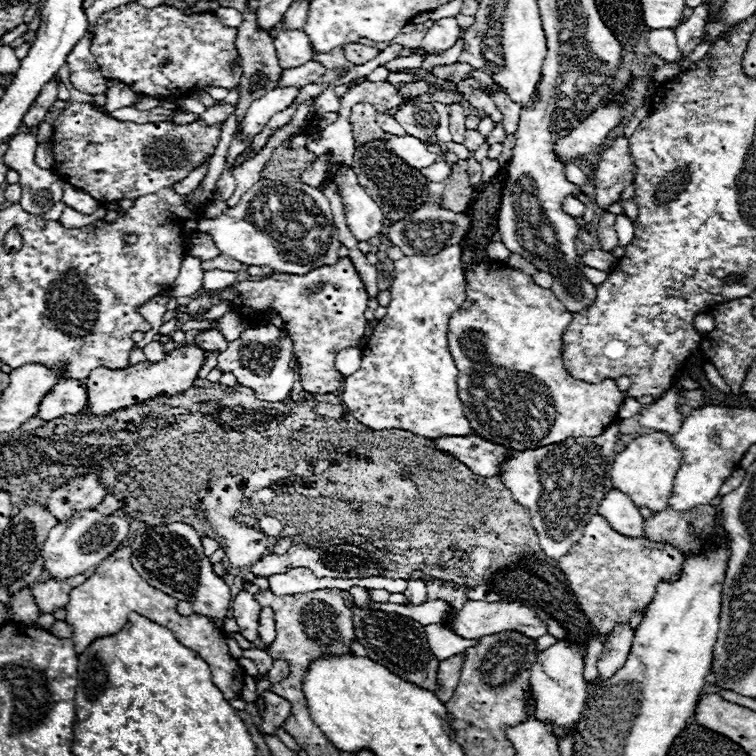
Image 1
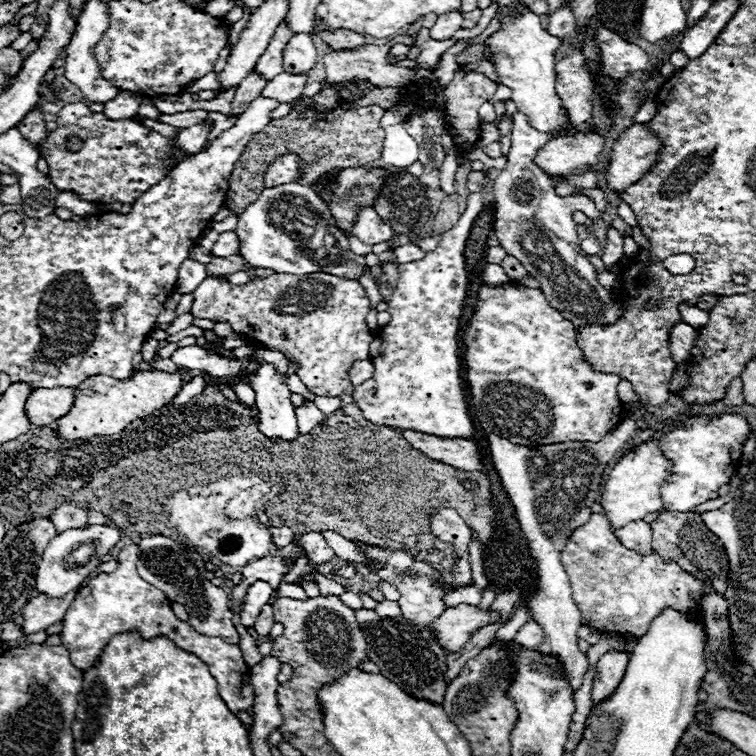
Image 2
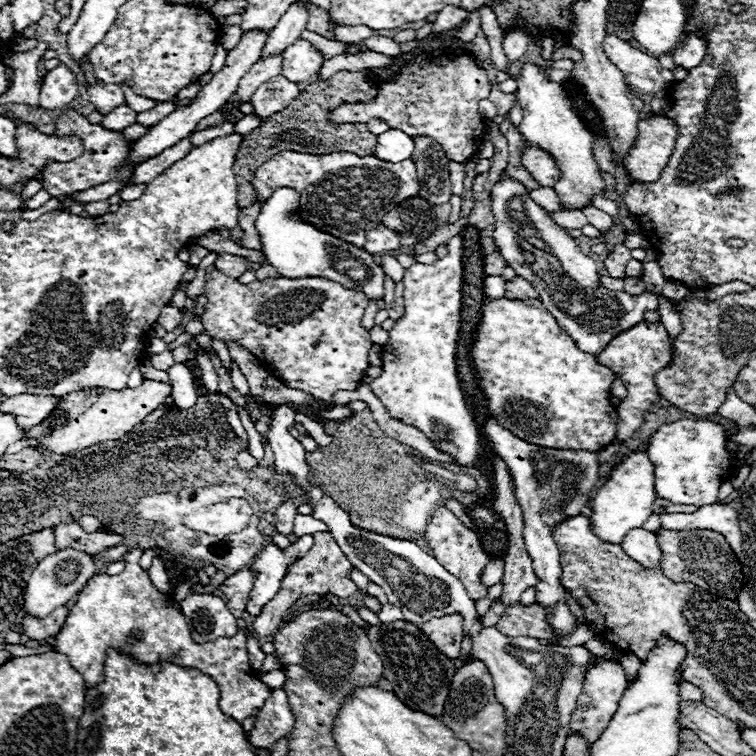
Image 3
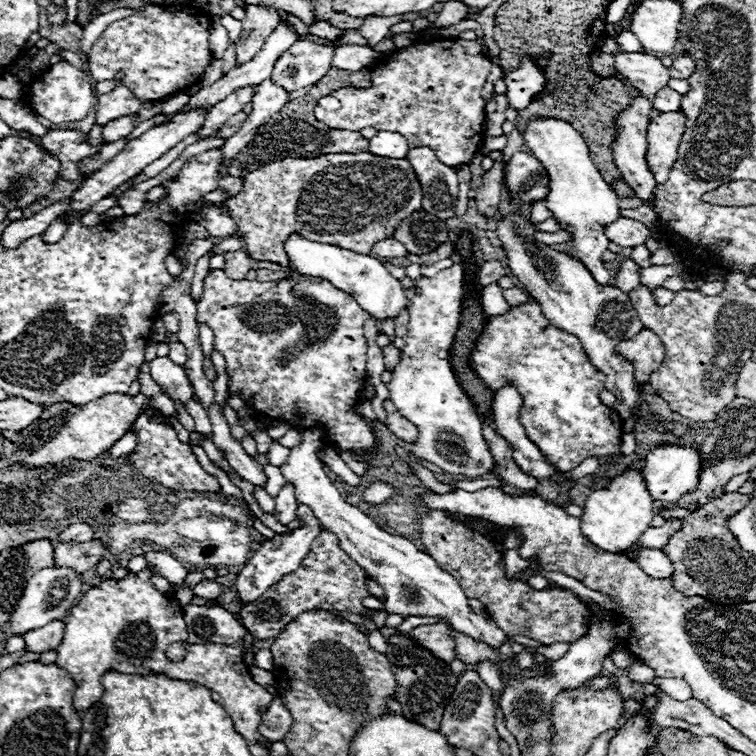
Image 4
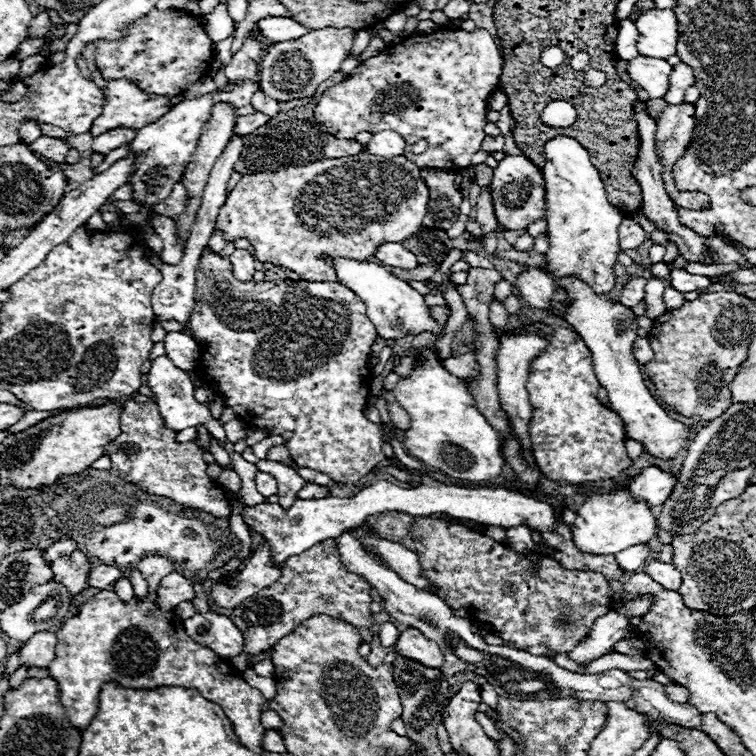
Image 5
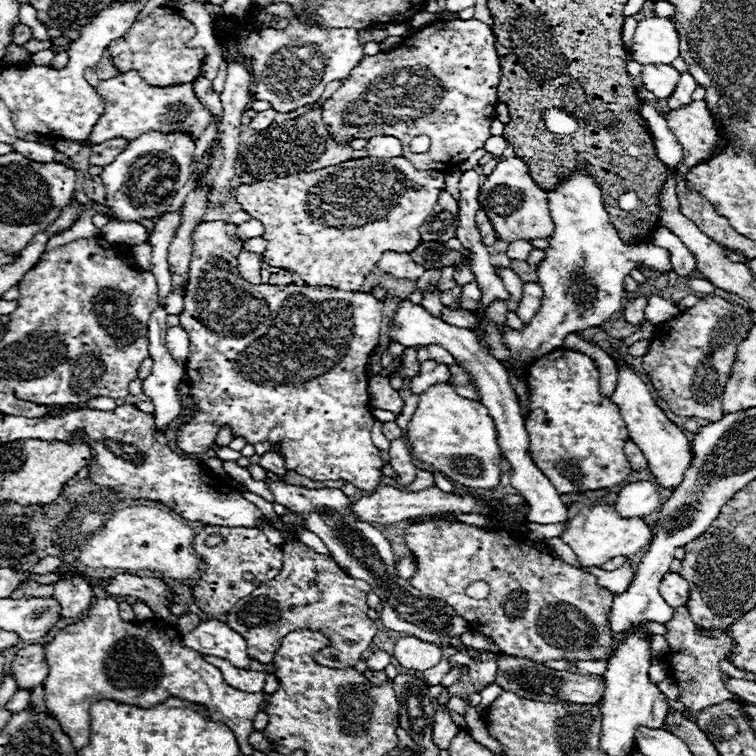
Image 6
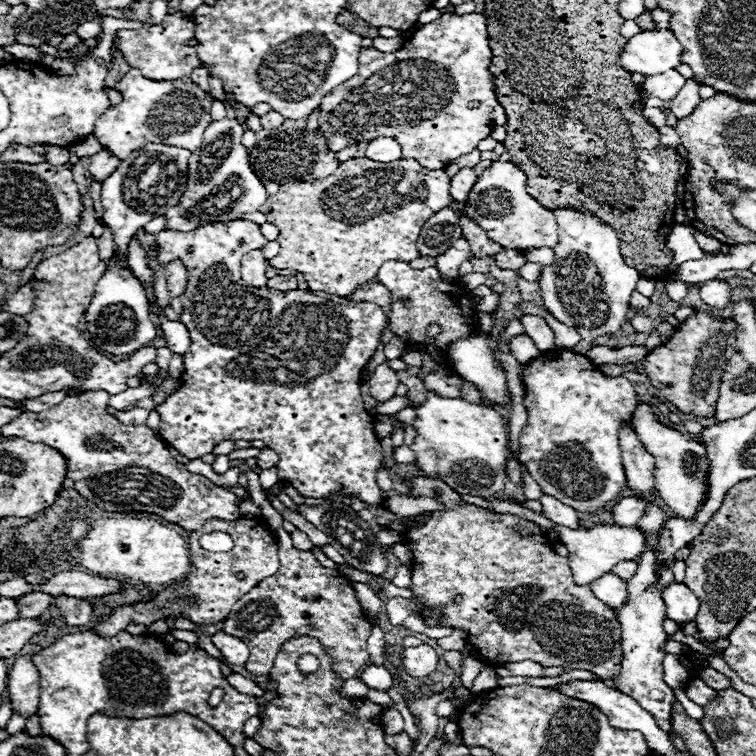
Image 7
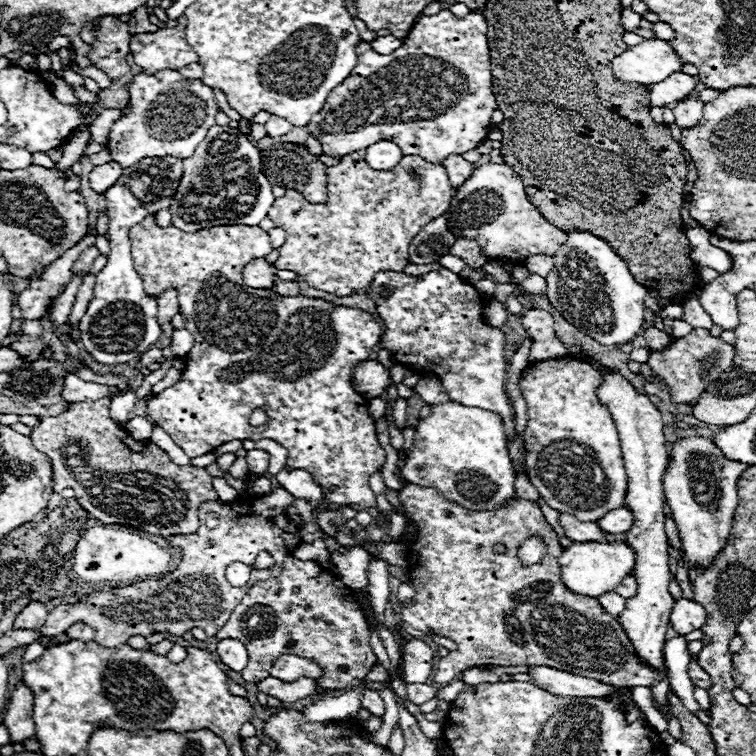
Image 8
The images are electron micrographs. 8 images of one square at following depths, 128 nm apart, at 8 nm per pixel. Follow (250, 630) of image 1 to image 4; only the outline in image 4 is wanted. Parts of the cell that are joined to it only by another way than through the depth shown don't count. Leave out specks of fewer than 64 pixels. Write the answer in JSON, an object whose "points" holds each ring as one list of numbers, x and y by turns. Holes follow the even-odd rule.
{"points":[[300,504,296,510,296,518,302,522,300,528,294,528,290,534,274,534,274,538,270,538,268,542,264,542,256,554,246,562,246,566,242,568,242,572,236,576,236,580,232,582,234,590,238,590,242,602,252,602,256,600,260,594,264,594,274,582,278,582,284,574,290,574,292,570,296,570,302,562,302,558,306,556,306,552,310,550,312,542,316,540,316,536,320,532,324,532,324,526,320,524,320,520,314,516,312,508,308,508,306,504]]}

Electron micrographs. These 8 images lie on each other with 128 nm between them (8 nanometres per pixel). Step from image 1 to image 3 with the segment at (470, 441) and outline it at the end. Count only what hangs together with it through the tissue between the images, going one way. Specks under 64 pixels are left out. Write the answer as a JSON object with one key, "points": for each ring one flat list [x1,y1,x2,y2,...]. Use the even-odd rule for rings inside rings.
{"points":[[368,396,366,402,368,402,372,414,376,416,376,422,378,422,380,428,384,430,384,434,388,434,390,438,394,438,394,440,398,440,398,442,402,442,402,444,418,450,422,456,426,456,426,458,430,458,430,460,454,464,446,454,442,454,440,450,436,450,434,444,432,444,420,430,416,430,414,426,408,426,408,424,392,418,376,396],[380,406,382,406,382,408,380,408],[376,408,378,408,378,410,376,410],[378,414,380,414,380,416,378,416]]}

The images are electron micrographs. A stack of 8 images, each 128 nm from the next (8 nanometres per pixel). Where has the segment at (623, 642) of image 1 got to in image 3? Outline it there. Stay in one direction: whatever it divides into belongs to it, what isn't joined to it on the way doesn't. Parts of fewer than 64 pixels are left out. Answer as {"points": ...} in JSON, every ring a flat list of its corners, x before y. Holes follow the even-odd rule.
{"points":[[598,662,594,668,590,668,586,672,584,688,576,702,576,710,572,712,572,718,570,718,570,734,568,736,572,736,572,734,584,736,588,746,592,746,600,738,600,734,608,728,612,714,616,714,620,698,626,690,626,684,628,684,626,672,618,662]]}

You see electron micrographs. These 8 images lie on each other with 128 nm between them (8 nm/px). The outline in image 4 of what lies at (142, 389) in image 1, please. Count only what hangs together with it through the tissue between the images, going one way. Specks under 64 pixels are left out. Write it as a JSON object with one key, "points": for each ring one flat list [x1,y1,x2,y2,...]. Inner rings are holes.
{"points":[[108,394,84,406,50,406,40,414,40,418,36,418,36,422,32,422,32,426,26,426,26,430,20,432,12,432,4,440,2,460,8,460,8,464,24,464,30,470,56,466,68,458,74,458,78,462,90,462,98,454,106,452,110,446,114,446,114,442,126,434,128,426,132,424,132,418,136,418,136,414,140,414,140,410,144,408,150,406,142,394,134,398,126,394]]}

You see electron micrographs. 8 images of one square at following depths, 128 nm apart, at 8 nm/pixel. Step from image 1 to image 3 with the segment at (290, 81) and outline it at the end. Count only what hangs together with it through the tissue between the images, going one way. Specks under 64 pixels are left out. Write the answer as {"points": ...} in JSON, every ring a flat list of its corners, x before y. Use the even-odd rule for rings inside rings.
{"points":[[284,76,270,78,262,86,258,86,256,94,252,96,250,104,254,106,254,116,268,118,270,114,284,110,294,98,298,96,298,86,294,82,288,82]]}

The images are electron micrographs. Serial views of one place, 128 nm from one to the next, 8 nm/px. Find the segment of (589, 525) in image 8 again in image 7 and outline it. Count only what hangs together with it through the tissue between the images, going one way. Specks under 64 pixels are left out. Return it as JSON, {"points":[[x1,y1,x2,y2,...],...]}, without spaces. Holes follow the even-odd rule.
{"points":[[544,494,540,498,540,504,544,508,544,516,548,520,552,520,554,524,560,524,560,526,566,526,566,528,572,528,572,530,584,530,584,526,578,520,576,510,572,510,570,506,564,506,560,500]]}

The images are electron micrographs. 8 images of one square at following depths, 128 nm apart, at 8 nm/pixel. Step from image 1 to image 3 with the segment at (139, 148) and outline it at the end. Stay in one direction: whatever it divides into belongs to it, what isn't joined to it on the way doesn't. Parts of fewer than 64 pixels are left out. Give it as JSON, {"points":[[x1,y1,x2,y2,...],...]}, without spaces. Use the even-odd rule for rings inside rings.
{"points":[[74,108,64,110,64,114,56,122,54,136,78,136,84,144,84,154,78,156,72,162,52,162,46,166,42,173,43,188,52,196,66,196,72,192,88,190,92,186,116,180,116,178,128,178,132,176,134,168,118,170,118,166,126,160,126,154,130,152,130,142,126,142,120,134,112,134,110,130,104,130,100,124,90,124,84,116,80,116]]}

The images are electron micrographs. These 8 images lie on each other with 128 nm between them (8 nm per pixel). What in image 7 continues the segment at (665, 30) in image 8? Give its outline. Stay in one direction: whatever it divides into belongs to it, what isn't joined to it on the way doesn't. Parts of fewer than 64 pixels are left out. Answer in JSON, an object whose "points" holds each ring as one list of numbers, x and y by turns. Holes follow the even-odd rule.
{"points":[[654,10,652,12,652,20,654,20,654,26,658,28,658,30,666,30,666,28,670,28,670,14,666,12,666,10]]}

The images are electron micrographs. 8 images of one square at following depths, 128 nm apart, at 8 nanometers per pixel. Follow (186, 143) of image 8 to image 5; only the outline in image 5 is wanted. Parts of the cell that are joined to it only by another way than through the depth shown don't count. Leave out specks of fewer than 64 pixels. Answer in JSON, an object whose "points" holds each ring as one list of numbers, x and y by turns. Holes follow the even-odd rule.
{"points":[[112,80,106,84,104,88,104,110,100,114,100,118,96,118,96,122,92,124,92,138,114,130,114,128,132,128,132,130,140,130,152,122,156,122,158,118,162,118,168,110,172,110,170,104,170,96,154,96,144,92,142,88,138,88,134,82,130,80]]}

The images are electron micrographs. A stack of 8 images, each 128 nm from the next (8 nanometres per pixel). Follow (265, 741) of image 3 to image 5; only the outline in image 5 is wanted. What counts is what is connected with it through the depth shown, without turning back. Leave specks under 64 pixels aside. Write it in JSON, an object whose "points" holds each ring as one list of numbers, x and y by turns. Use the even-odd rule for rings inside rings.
{"points":[[264,710,262,722,264,722,264,728,272,728,272,730,280,730,280,726,282,726,282,720,274,710]]}

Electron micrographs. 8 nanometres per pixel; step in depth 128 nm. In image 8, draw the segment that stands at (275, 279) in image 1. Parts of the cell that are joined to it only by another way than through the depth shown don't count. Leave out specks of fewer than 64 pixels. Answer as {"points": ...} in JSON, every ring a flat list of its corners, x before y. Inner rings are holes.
{"points":[[150,214,148,218,144,218,142,222,138,222,136,226,130,228,128,238,130,238,130,244,132,244,132,258,134,258,136,272,142,276,144,290,148,292,148,296,156,298,158,294,162,294,162,292,166,292,170,288,176,288,178,302,180,302,180,314,186,318,186,328,194,334,194,346,192,346,192,350,186,356,188,360,186,360,186,368,182,372,182,378,174,386,170,386,164,392,160,392,156,396,150,396,146,400,148,420,152,424,158,424,184,450,184,454,188,458,196,458,196,456,208,454,214,448,218,448,218,446,222,446,224,442,230,442,230,440,252,440,252,442,258,442,262,438,270,438,270,440,282,444,288,450,286,466,308,470,312,474,312,478,316,480,316,484,322,486,322,492,324,492,328,502,332,502,332,504,356,504,356,506,362,506,362,508,374,508,376,506,376,496,374,496,368,480,370,480,370,476,374,472,378,472,384,466,384,450,378,444,374,420,372,420,372,416,366,410,368,408,368,400,360,392,356,392,354,386,352,386,352,370,354,370,356,362,368,360,370,352,380,342,382,328,380,328,380,322,376,320,376,316,368,314,364,310,356,310,356,308,332,306,326,300,316,300,316,298,308,298,308,296,280,296,274,290,252,290,248,286,242,286,242,256,268,256,272,252,268,232,258,228,258,226,234,224,234,226,202,228,198,232,184,232,184,230,176,228,174,224,166,226,166,228,160,228,156,224,156,214],[256,408,262,408,266,412,266,416,268,416,266,424,262,424,262,426,250,426,248,424,248,418,250,418,250,414],[328,486,338,486,338,490,336,492,328,492]]}

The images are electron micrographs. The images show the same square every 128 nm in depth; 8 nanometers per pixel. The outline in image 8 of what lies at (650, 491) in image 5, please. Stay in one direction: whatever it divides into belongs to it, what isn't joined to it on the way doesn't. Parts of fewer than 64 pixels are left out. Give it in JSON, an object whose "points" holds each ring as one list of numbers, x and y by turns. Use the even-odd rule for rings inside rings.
{"points":[[620,508,620,510,608,512,596,524,600,526,600,530,604,530,608,534,624,534,630,530,632,522,634,522,634,514,628,508]]}

